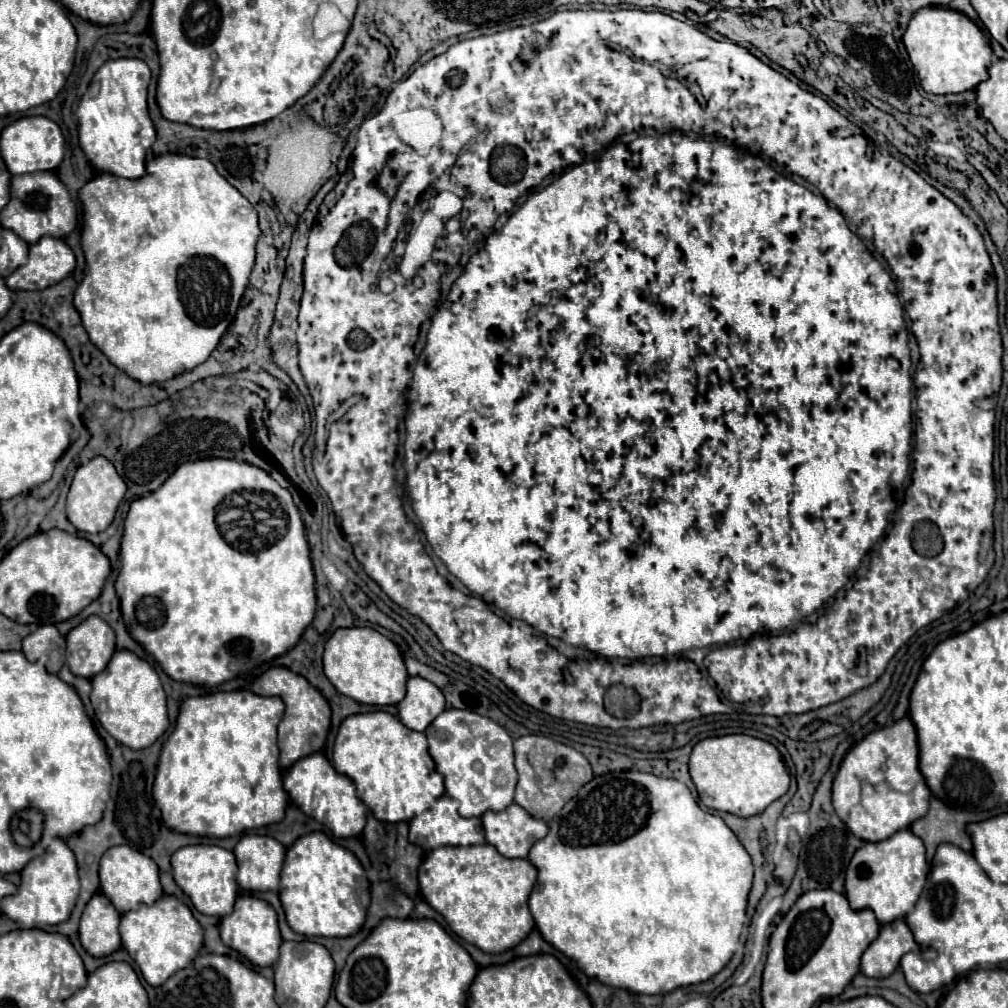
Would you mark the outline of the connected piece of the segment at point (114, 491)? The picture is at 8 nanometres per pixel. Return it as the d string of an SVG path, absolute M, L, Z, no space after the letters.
M95 457L89 463L81 465L71 481L71 489L67 495L67 519L77 531L87 531L87 533L99 533L105 531L115 517L115 511L125 495L127 487L111 461L105 457Z

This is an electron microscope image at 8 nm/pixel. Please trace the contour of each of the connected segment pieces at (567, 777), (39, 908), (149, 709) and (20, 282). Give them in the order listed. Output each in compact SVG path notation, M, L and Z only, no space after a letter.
M529 735L515 741L515 767L519 773L515 803L531 817L551 821L561 807L579 793L579 789L593 779L589 761L575 749L547 737Z
M55 839L51 849L25 865L21 871L21 885L15 895L9 895L1 901L1 911L15 923L27 929L41 929L47 925L59 925L69 919L79 897L79 877L77 863L63 839Z
M117 651L111 657L107 669L95 675L91 683L91 703L95 709L95 717L99 719L103 729L119 743L127 745L129 749L145 749L167 731L167 697L159 681L159 675L147 661L139 659L135 653Z
M41 237L29 247L29 261L7 277L11 291L39 291L65 279L75 269L75 255L63 239Z

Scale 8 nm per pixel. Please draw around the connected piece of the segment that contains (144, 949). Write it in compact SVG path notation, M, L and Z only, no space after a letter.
M163 895L153 905L141 905L137 911L129 911L121 915L119 933L121 933L123 949L137 963L143 979L153 987L163 985L167 977L191 965L191 961L197 957L197 953L203 947L201 925L193 917L191 909L173 895Z

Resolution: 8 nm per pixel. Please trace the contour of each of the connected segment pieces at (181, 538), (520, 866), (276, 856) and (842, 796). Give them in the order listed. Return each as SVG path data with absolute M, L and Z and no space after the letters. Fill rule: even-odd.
M203 459L195 463L181 465L155 493L149 493L147 497L141 497L131 503L127 519L125 519L125 533L121 539L121 571L115 581L115 591L121 599L121 613L123 621L127 625L129 635L143 645L143 649L155 657L155 661L163 667L163 671L183 683L191 685L221 685L237 675L243 675L255 667L259 667L265 661L271 661L273 657L279 657L287 653L291 647L297 645L299 637L303 635L305 627L313 621L315 615L315 575L311 567L311 555L309 545L305 537L305 527L301 521L301 515L297 507L291 501L291 493L277 485L275 479L271 479L263 469L255 465L247 465L243 461L231 461L231 459ZM239 491L265 491L271 493L277 501L277 507L227 507L229 503L223 503L225 497L239 493Z
M493 845L439 847L425 855L419 867L423 899L445 917L449 927L485 953L503 953L519 945L535 927L527 899L537 881L537 869L527 859L507 859Z
M245 835L233 849L239 873L237 883L243 891L277 891L285 859L285 847L265 835Z
M907 717L891 727L869 733L845 755L833 781L833 807L855 837L877 843L925 817L931 791L919 771L917 755L917 733Z

